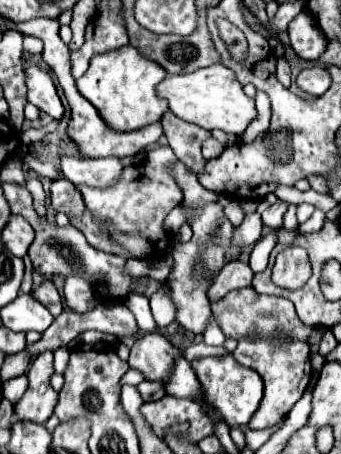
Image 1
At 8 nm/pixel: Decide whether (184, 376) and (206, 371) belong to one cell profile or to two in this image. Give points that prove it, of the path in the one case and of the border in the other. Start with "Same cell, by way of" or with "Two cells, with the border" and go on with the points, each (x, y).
Two cells, with the border (191, 363), (193, 369), (195, 370), (195, 373), (197, 374), (197, 379), (199, 379), (199, 383), (201, 383), (204, 401)

